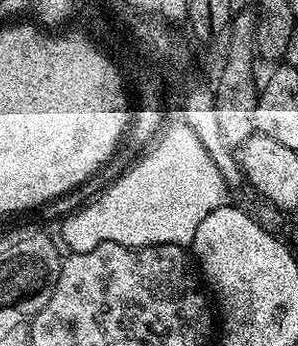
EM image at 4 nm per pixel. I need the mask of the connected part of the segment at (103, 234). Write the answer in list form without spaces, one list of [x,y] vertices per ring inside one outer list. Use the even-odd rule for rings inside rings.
[[[185,121],[170,122],[152,147],[119,179],[105,187],[97,199],[60,222],[61,241],[72,254],[88,252],[105,243],[126,247],[153,244],[187,247],[196,236],[201,221],[213,210],[228,204],[229,194],[230,187],[193,127]]]

